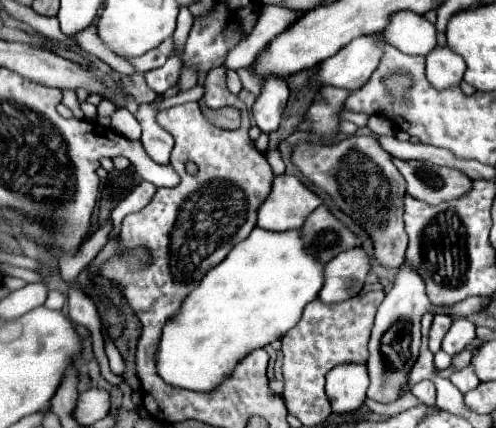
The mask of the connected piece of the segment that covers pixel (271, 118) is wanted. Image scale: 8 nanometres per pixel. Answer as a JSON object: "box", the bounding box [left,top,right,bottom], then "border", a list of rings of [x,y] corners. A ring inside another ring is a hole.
{"box":[253,79,289,135],"border":[[[267,79],[263,83],[263,91],[253,105],[253,119],[263,133],[269,135],[277,131],[283,119],[287,97],[289,97],[289,87],[285,79]]]}

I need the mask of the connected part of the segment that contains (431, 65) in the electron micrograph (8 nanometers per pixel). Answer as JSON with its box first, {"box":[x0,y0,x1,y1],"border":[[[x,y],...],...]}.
{"box":[425,45,465,89],"border":[[[437,45],[433,51],[429,51],[425,61],[427,61],[427,79],[437,89],[459,85],[459,81],[463,79],[465,61],[447,45]]]}

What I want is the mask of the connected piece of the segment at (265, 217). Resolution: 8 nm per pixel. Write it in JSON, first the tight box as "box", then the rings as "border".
{"box":[257,175,321,231],"border":[[[279,175],[269,197],[259,207],[257,227],[267,231],[299,229],[317,205],[321,205],[321,199],[295,175]]]}

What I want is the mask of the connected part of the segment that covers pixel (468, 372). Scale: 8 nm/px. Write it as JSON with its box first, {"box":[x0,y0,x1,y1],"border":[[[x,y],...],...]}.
{"box":[451,367,479,395],"border":[[[465,367],[463,371],[457,371],[457,373],[453,373],[451,377],[451,383],[465,395],[467,391],[471,391],[471,389],[475,389],[477,385],[479,385],[479,379],[477,379],[477,375],[473,373],[473,369],[471,367]]]}

